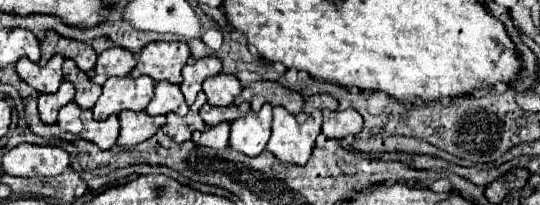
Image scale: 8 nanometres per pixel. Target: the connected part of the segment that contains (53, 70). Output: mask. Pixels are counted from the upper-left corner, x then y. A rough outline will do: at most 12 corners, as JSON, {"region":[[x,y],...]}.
{"region":[[62,55],[44,67],[16,61],[20,79],[36,91],[54,93],[62,83]]}

